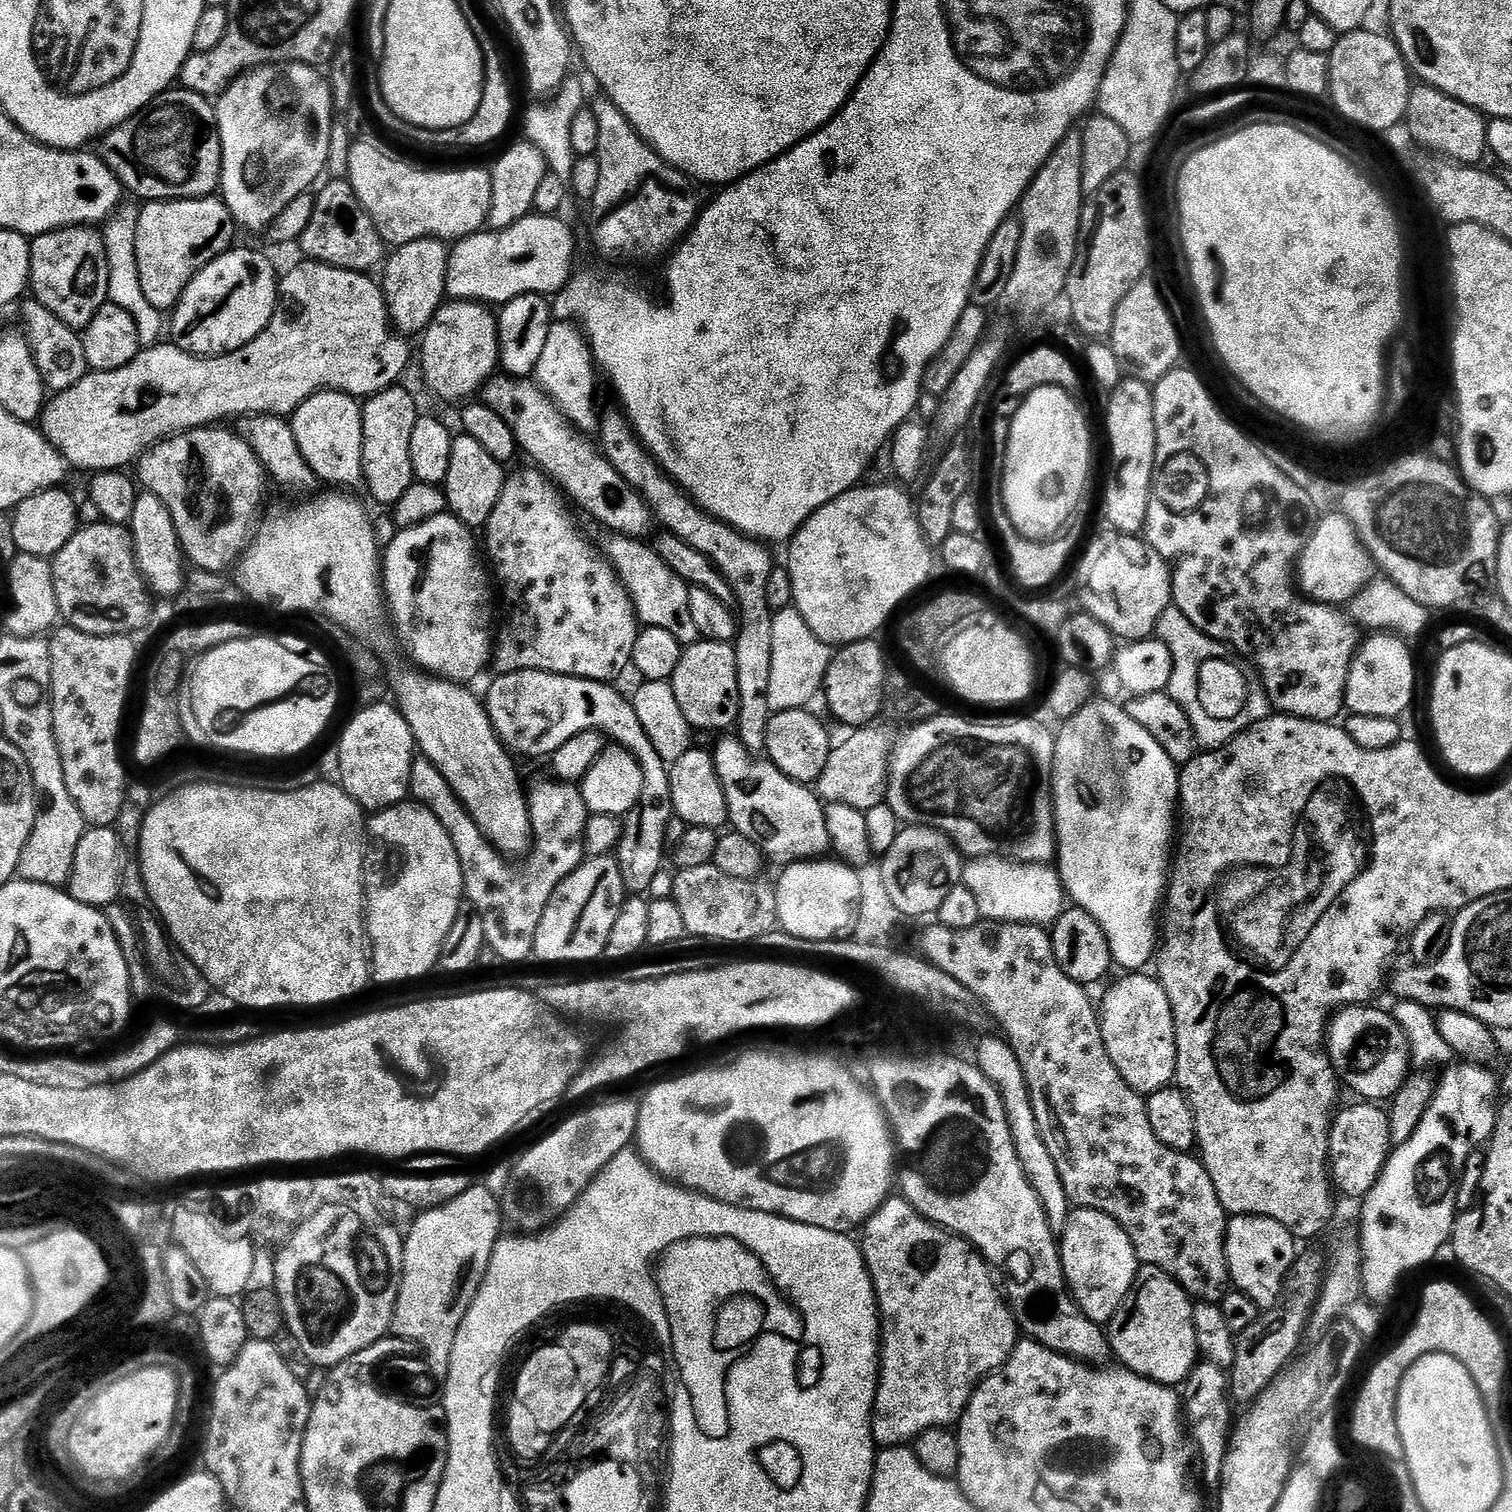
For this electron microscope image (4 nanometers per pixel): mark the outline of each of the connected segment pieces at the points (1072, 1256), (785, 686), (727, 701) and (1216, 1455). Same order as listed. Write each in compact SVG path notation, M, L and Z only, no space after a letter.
M1076 1208L1059 1237L1060 1261L1064 1267L1067 1291L1071 1292L1086 1318L1107 1325L1128 1299L1136 1280L1138 1261L1130 1234L1110 1214L1093 1208Z
M783 608L773 615L774 631L770 650L770 706L773 712L795 708L807 709L812 699L821 695L824 679L834 655L833 645L822 642L797 608Z
M702 638L697 644L687 645L680 653L678 670L674 670L670 683L678 706L682 706L682 714L686 714L686 722L693 729L720 732L735 725L738 718L738 662L732 644Z
M1211 1362L1197 1363L1182 1385L1182 1412L1186 1417L1187 1431L1188 1428L1192 1431L1192 1440L1204 1463L1204 1480L1212 1486L1219 1485L1224 1459L1230 1447L1230 1429L1233 1424L1228 1404L1230 1405L1230 1380L1225 1369Z

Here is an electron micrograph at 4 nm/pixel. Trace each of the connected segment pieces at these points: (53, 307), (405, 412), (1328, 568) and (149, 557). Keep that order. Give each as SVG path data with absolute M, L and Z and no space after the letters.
M61 230L58 232L47 232L35 237L31 241L32 246L32 279L30 281L30 292L35 300L42 302L50 314L58 314L66 326L77 330L83 330L102 310L102 306L109 303L108 283L110 282L110 270L106 262L106 250L104 249L104 238L96 230Z
M393 386L377 396L369 396L362 404L362 470L364 471L363 487L368 487L368 492L380 504L391 506L410 490L416 480L414 466L410 462L410 438L414 434L414 426L418 419L416 400L404 389L404 386Z
M1342 514L1321 515L1294 568L1294 580L1299 591L1317 604L1344 606L1373 579L1374 565L1364 550L1364 544L1356 537L1352 523Z
M149 492L141 493L136 497L134 514L128 526L136 552L136 562L149 589L155 595L157 593L170 598L177 597L186 581L186 562L169 510L156 495Z

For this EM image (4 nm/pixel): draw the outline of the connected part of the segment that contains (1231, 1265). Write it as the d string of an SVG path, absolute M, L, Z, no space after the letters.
M1232 1216L1228 1221L1228 1236L1224 1240L1228 1274L1235 1291L1245 1292L1261 1310L1273 1308L1284 1292L1284 1279L1298 1255L1298 1241L1286 1230L1284 1224L1274 1222L1268 1216Z

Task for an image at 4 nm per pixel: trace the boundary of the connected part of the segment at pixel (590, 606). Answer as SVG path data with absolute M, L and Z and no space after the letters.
M539 471L536 472L507 477L502 498L498 498L498 506L486 525L486 556L490 564L492 559L491 567L499 591L500 588L504 591L504 600L509 604L508 625L501 632L499 629L494 640L495 671L503 674L538 670L573 676L579 680L616 682L624 671L629 671L634 642L642 631L642 625L636 618L636 607L632 605L626 589L620 585L612 566L600 561L580 541L559 500L552 494L553 487Z

